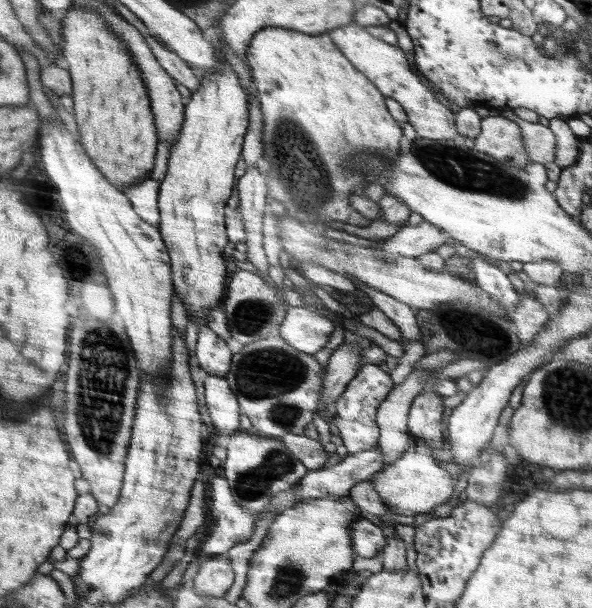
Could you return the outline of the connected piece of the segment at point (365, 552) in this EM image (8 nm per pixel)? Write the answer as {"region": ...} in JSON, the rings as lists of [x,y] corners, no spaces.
{"region":[[[360,518],[351,525],[355,553],[360,558],[372,558],[383,552],[386,547],[385,537],[380,526],[370,522],[367,518]]]}

